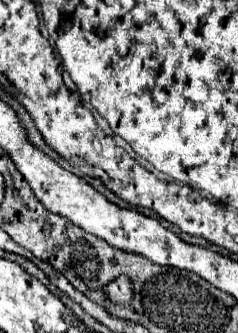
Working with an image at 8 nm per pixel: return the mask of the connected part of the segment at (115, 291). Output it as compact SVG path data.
M118 276L116 282L112 280L112 282L106 284L106 288L104 288L104 296L106 296L106 300L112 302L112 304L126 306L126 304L130 304L130 300L134 298L132 290L134 290L132 282L130 282L126 276Z

